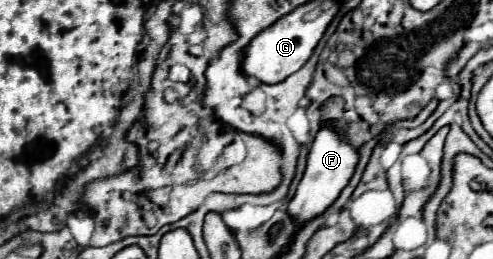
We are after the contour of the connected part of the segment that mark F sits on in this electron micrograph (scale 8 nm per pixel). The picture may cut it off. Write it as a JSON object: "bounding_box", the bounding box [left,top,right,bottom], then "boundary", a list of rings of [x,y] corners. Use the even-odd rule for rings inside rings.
{"bounding_box":[287,125,359,227],"boundary":[[[325,125],[319,129],[319,133],[311,145],[311,153],[307,157],[305,175],[297,187],[295,197],[291,199],[291,203],[287,207],[287,213],[293,217],[297,227],[303,227],[311,219],[323,215],[333,205],[333,201],[339,197],[339,193],[345,189],[345,185],[353,177],[357,163],[359,163],[357,151],[345,143],[345,139],[337,127]]]}

